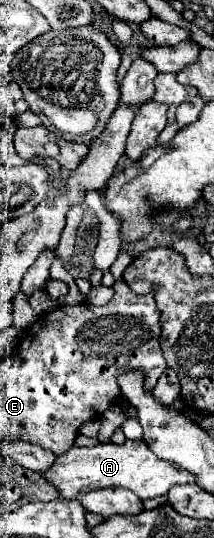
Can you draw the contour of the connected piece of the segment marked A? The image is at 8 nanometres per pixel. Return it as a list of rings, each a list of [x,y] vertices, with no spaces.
[[[126,440],[122,446],[114,442],[96,444],[92,448],[72,446],[68,452],[56,454],[54,464],[46,472],[42,472],[42,476],[50,480],[58,494],[66,500],[76,500],[78,494],[86,494],[98,488],[128,488],[138,498],[146,500],[168,494],[174,484],[194,482],[194,476],[190,476],[190,472],[168,464],[166,460],[160,460],[144,440]]]

